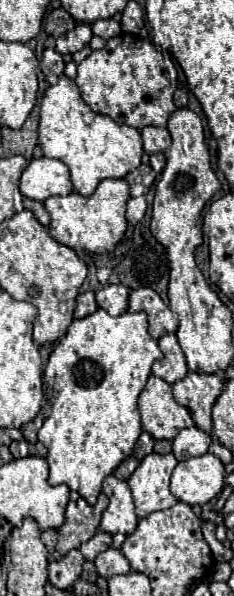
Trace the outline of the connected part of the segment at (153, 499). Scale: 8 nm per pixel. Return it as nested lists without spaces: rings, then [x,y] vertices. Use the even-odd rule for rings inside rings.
[[[148,454],[128,478],[128,486],[134,496],[138,518],[146,518],[156,510],[168,510],[178,504],[178,498],[170,492],[170,476],[178,460],[174,454]]]

